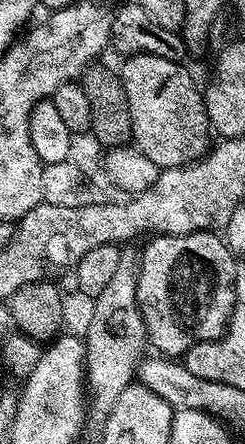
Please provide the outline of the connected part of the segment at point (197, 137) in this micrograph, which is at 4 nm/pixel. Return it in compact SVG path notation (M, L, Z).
M130 54L123 61L124 63L118 66L118 73L122 80L122 88L126 88L126 100L130 104L132 142L135 149L161 168L186 166L198 158L203 158L210 149L210 123L201 87L196 87L191 72L186 68L187 65L153 54Z

